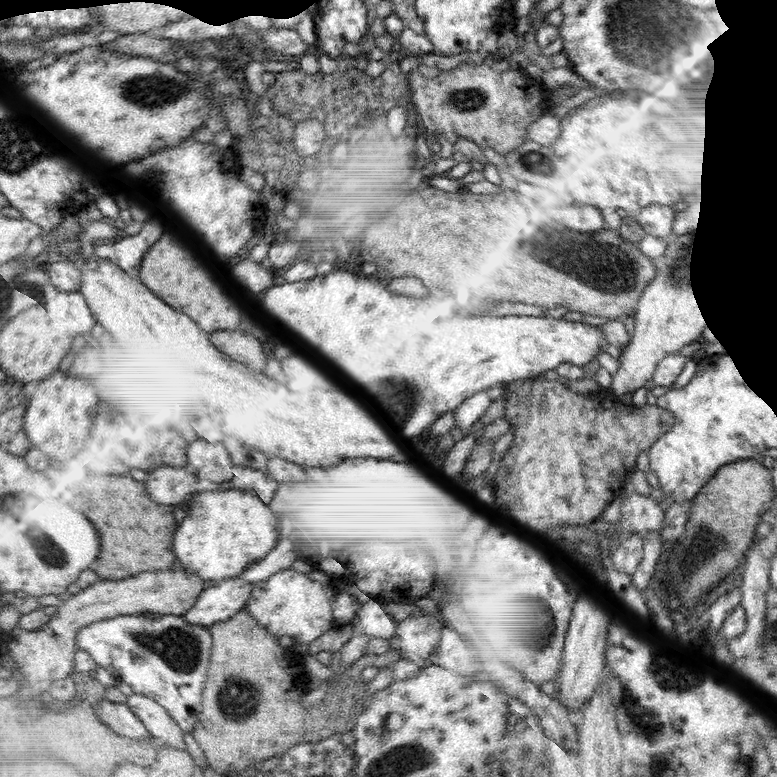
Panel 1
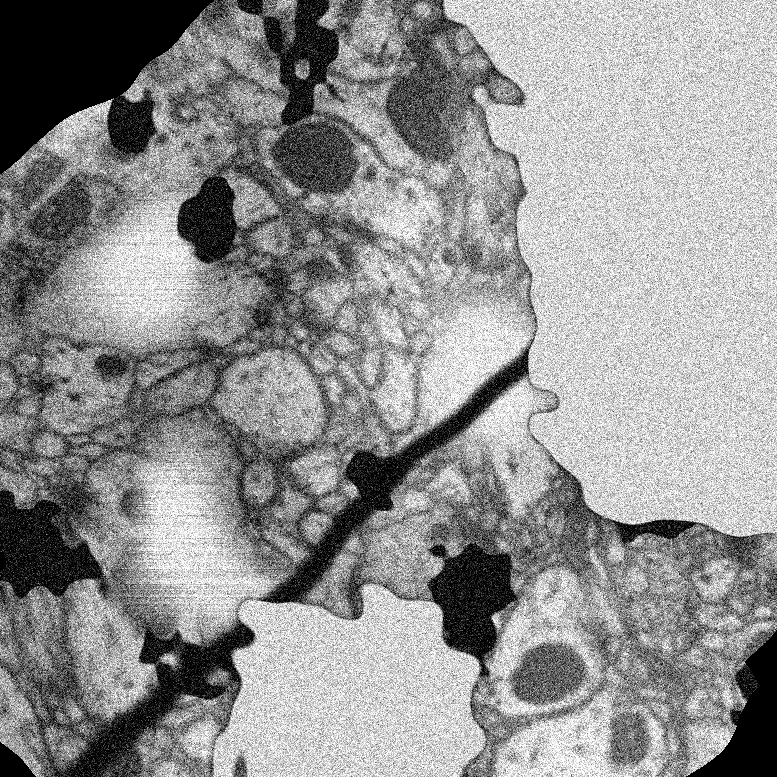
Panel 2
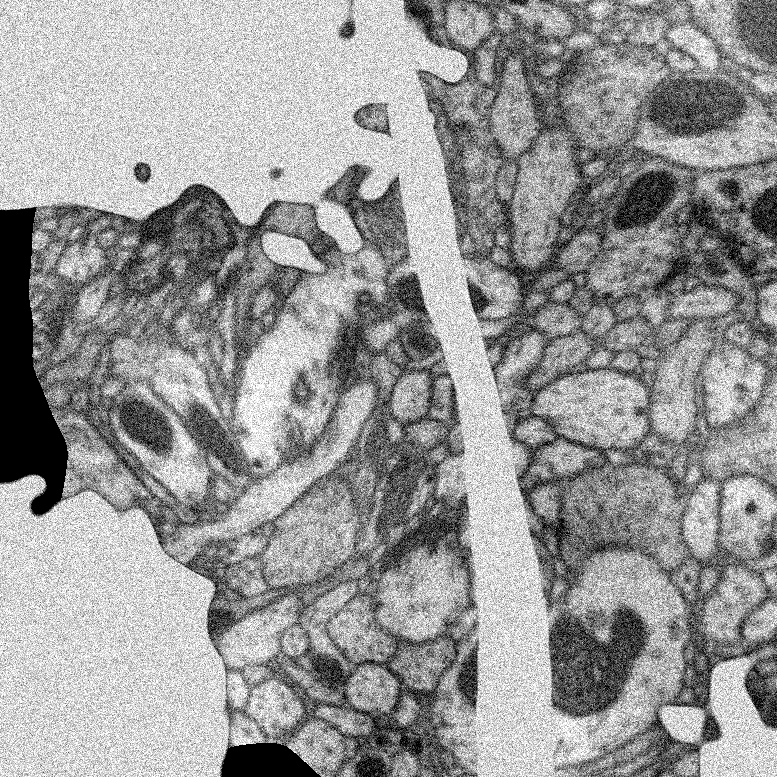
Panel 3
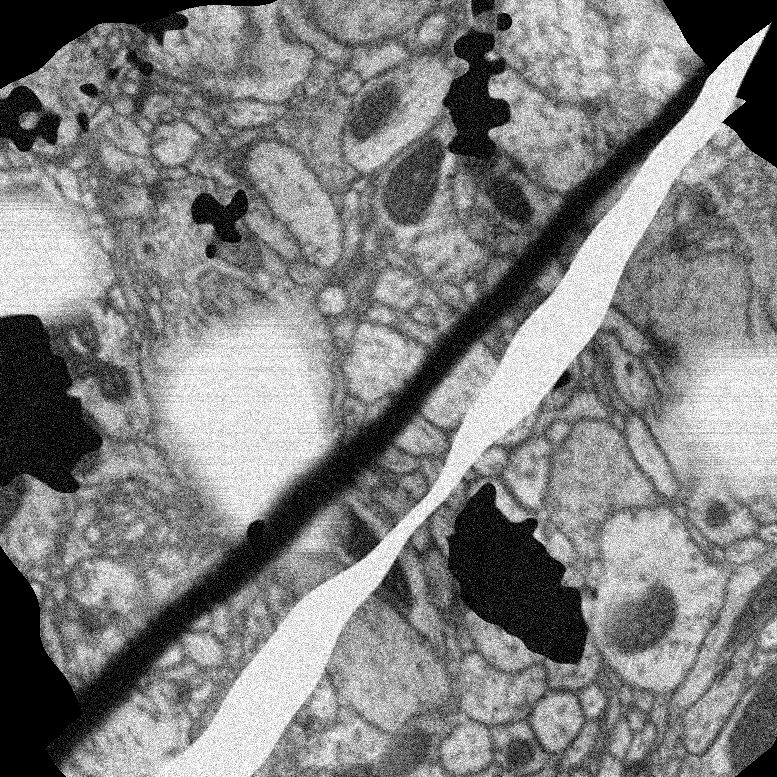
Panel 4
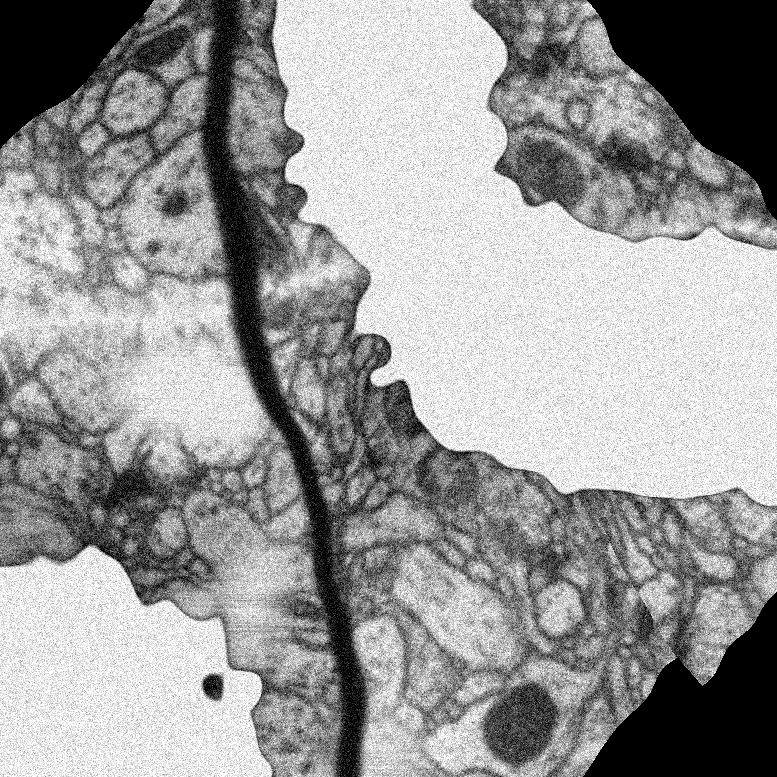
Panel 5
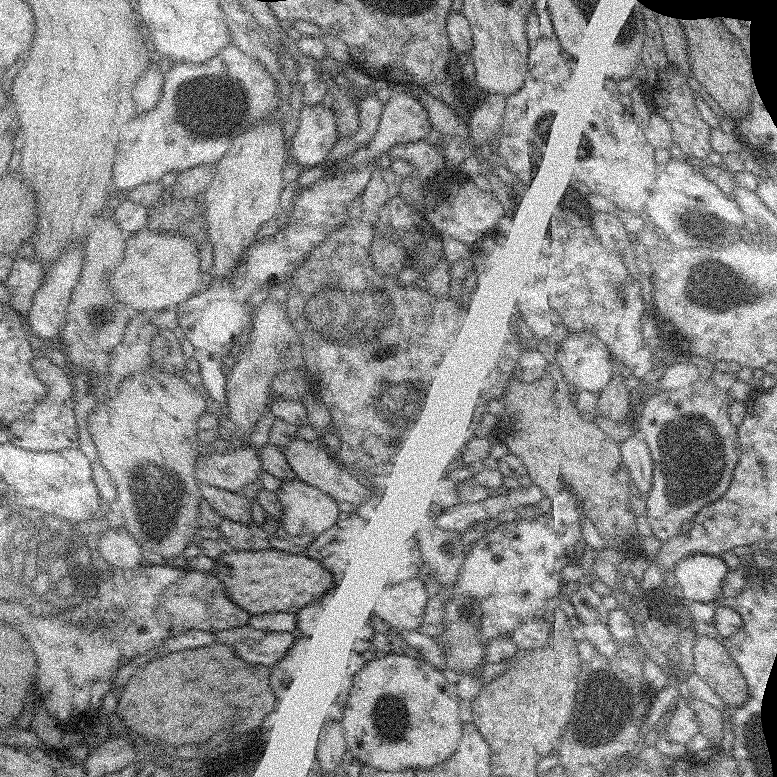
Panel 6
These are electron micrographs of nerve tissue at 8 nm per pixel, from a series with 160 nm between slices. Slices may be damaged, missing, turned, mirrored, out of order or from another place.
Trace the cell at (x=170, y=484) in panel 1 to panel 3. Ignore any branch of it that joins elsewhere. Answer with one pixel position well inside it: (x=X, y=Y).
(x=543, y=501)

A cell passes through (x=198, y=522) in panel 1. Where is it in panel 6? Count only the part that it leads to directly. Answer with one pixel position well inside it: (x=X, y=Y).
(x=275, y=582)

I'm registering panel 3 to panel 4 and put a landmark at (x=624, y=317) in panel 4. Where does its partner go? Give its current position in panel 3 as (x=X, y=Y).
(x=771, y=442)

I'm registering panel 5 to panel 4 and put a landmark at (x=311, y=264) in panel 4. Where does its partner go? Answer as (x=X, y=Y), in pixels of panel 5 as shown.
(x=383, y=515)

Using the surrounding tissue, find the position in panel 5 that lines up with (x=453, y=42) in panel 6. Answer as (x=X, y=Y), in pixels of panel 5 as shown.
(x=750, y=614)

